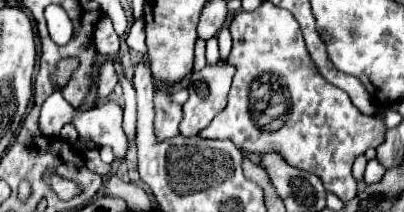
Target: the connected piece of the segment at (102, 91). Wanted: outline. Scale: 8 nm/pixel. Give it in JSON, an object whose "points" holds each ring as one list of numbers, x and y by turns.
{"points":[[106,60,100,68,98,68,98,78,96,78,96,104,106,100,114,86,118,84,118,78,116,78,116,72,112,68,112,60]]}

